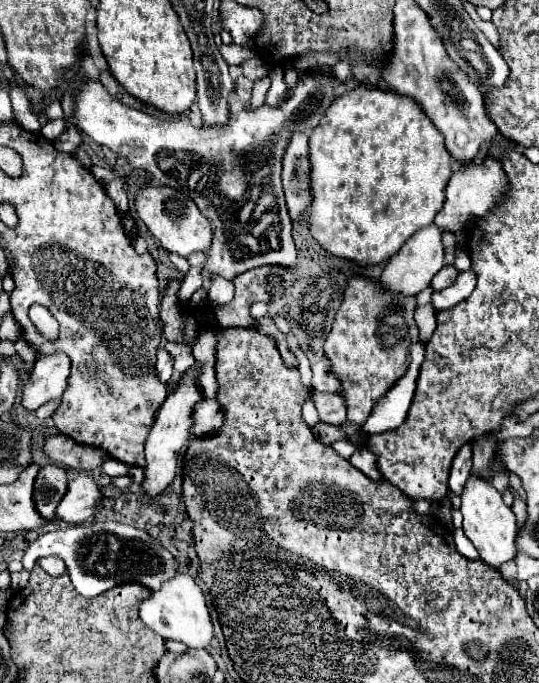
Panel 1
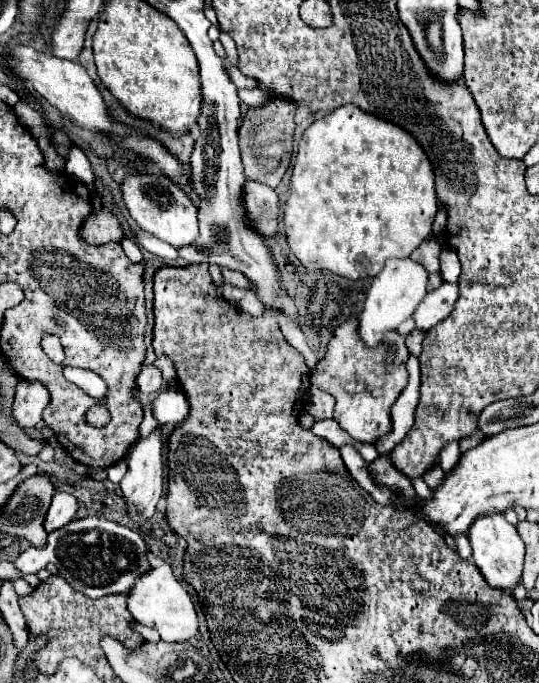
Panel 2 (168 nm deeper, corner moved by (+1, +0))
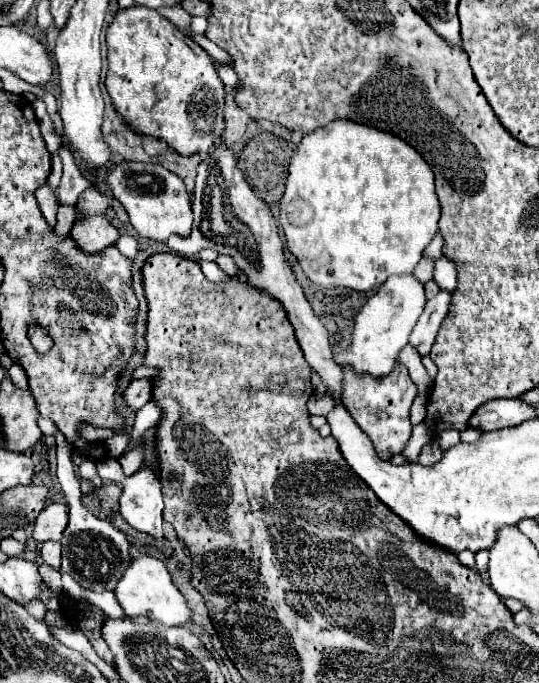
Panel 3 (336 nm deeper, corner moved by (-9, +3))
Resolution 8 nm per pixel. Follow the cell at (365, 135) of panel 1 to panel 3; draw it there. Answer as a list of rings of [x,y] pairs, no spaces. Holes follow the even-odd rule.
[[[335,120],[329,122],[327,126],[313,130],[311,134],[305,134],[303,140],[299,142],[291,162],[289,162],[289,176],[287,176],[287,188],[285,194],[281,198],[281,218],[279,224],[287,236],[287,244],[289,250],[295,254],[295,258],[299,260],[303,272],[307,274],[307,278],[323,288],[331,288],[331,286],[343,286],[343,288],[353,288],[353,290],[371,290],[375,286],[381,286],[389,276],[393,274],[407,274],[413,272],[413,268],[417,266],[417,262],[423,256],[423,250],[429,246],[429,242],[433,240],[433,236],[437,234],[437,222],[439,222],[439,198],[435,192],[435,174],[431,170],[431,166],[423,160],[423,156],[407,142],[403,142],[401,138],[395,138],[393,134],[387,134],[383,130],[375,130],[371,126],[363,126],[357,122],[347,122],[347,120]]]

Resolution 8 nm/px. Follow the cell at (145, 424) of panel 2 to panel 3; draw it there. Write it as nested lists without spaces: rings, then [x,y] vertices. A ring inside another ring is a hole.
[[[139,444],[133,450],[129,450],[129,452],[125,452],[125,454],[121,454],[117,458],[119,464],[121,464],[121,468],[123,468],[123,472],[125,472],[125,476],[131,476],[133,472],[137,472],[141,468],[143,454],[145,454],[145,448]]]

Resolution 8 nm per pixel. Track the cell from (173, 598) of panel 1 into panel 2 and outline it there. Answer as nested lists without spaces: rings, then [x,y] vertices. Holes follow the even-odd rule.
[[[167,563],[149,569],[135,581],[127,595],[127,609],[137,623],[157,629],[163,641],[189,641],[199,629],[193,601],[187,589],[173,577],[171,565]]]

